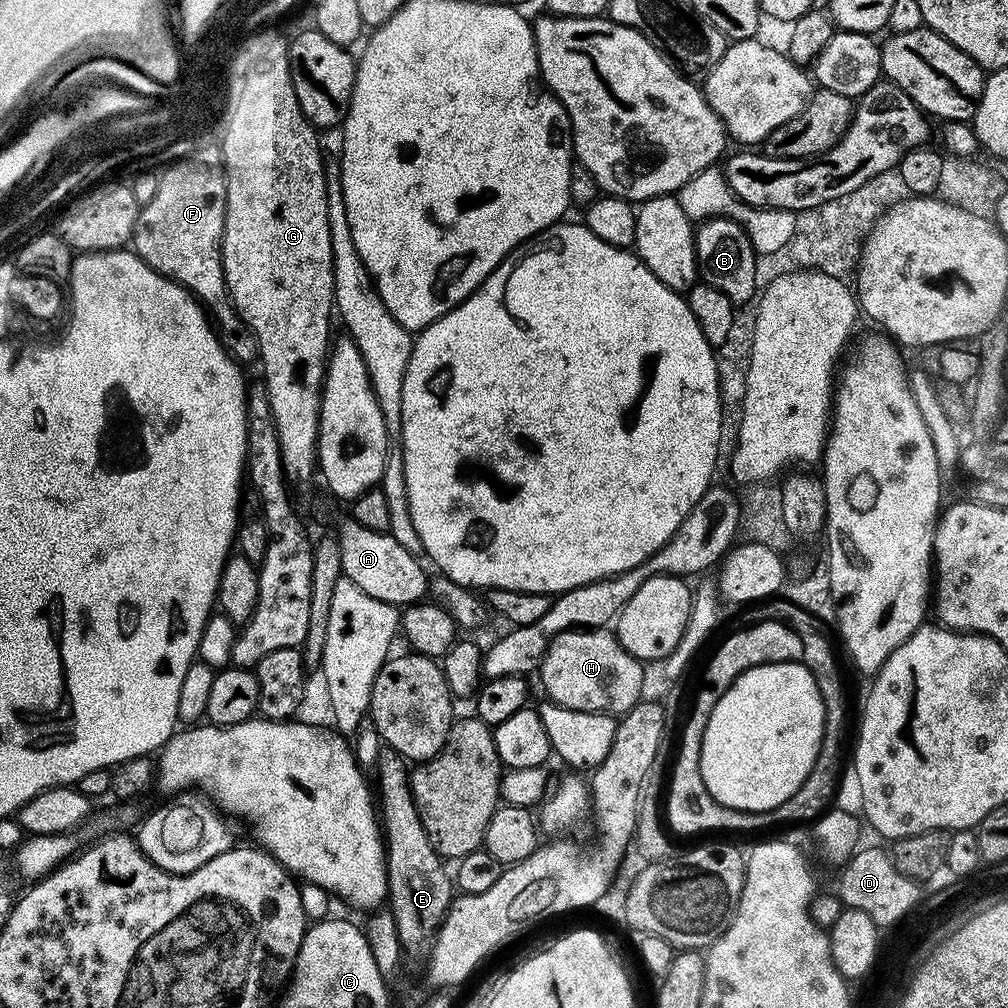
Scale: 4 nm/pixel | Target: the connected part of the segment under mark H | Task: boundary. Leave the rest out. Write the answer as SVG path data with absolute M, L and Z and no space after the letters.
M585 628L558 634L548 643L538 677L551 703L579 712L623 714L641 703L645 695L644 668L620 645L615 631Z

